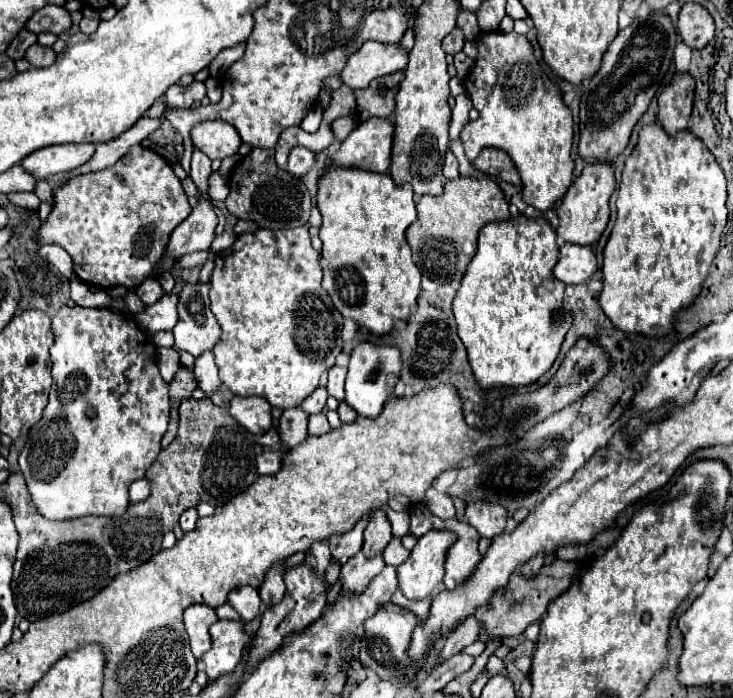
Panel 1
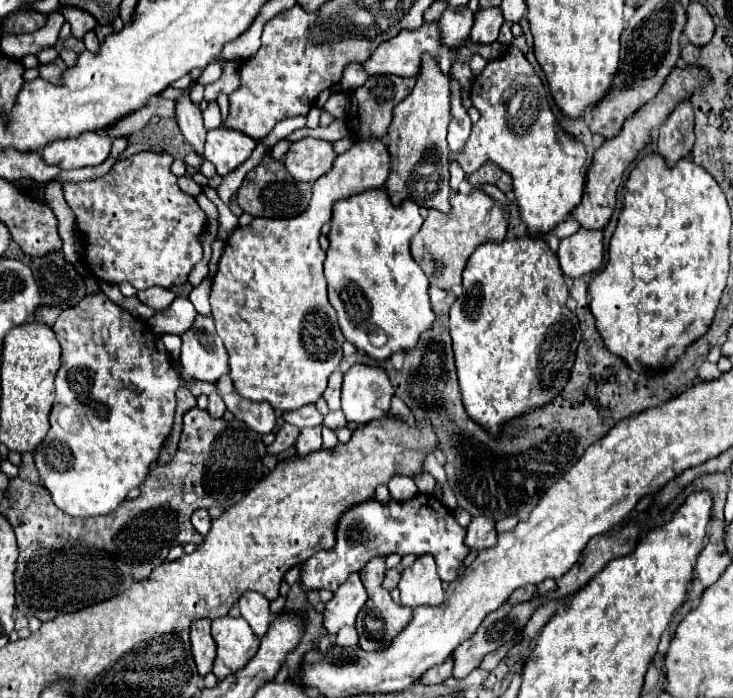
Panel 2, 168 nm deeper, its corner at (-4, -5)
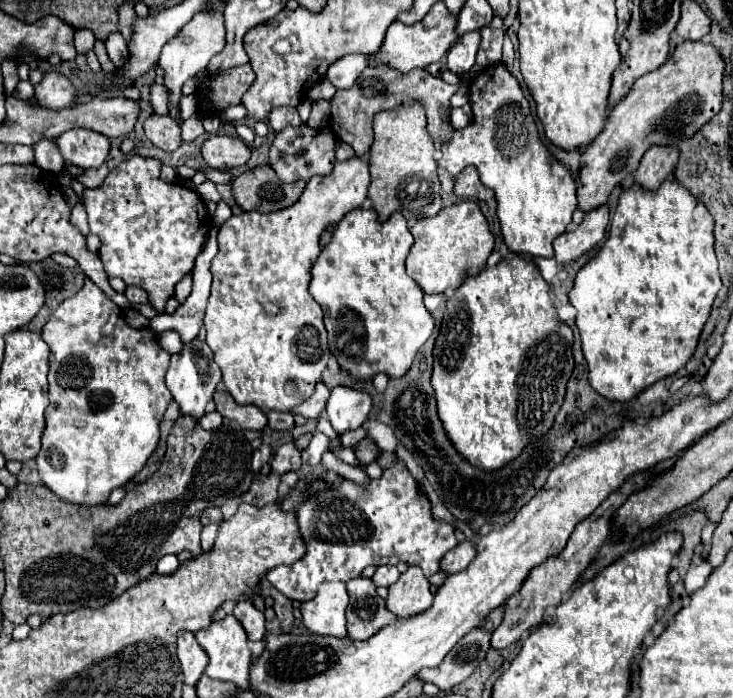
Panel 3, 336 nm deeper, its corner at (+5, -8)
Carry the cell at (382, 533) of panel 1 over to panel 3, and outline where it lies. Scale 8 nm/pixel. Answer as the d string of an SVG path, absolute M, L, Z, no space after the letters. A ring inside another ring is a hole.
M352 578L346 588L350 596L350 604L346 610L346 628L350 638L368 640L382 626L388 626L396 620L394 614L386 610L384 598L376 594L376 586L370 578Z

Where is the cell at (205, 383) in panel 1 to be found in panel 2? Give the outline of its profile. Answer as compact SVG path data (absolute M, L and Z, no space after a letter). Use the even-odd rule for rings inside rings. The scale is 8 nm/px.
M213 383L213 385L215 385L215 391L211 391L211 395L209 395L209 407L207 407L207 411L209 411L213 417L223 417L223 413L225 413L225 403L223 403L219 391L217 391L217 383Z

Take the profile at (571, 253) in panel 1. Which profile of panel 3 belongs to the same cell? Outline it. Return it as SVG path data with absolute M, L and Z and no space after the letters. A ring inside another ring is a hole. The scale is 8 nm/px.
M602 204L592 212L588 212L582 224L578 224L574 232L562 234L554 242L554 252L556 252L554 258L558 260L558 264L568 264L578 256L582 256L584 252L588 252L590 248L594 248L604 238L608 226L608 214L610 214L608 204Z

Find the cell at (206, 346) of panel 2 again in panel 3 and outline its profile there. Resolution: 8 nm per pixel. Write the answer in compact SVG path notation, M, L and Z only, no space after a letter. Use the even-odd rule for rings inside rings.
M194 340L194 342L184 344L182 352L178 352L178 354L172 356L170 368L166 372L166 386L172 392L172 398L178 404L180 412L184 416L192 416L196 420L202 418L204 408L212 400L212 394L216 392L216 386L218 386L220 380L222 380L222 374L220 374L218 364L214 362L214 354L200 340Z

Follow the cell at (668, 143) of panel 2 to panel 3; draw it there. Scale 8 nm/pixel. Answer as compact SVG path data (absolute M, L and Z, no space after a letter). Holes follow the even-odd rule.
M654 146L650 148L638 170L634 172L634 182L644 190L656 190L670 174L678 162L678 150L674 146Z

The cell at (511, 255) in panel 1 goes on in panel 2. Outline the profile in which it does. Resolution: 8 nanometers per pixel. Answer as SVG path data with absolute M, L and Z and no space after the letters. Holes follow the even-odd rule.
M517 237L517 239L505 239L505 241L487 241L481 247L475 249L475 253L469 257L467 267L463 271L463 295L455 299L453 307L451 307L451 319L449 319L449 327L451 327L451 339L453 339L453 351L455 351L455 365L457 365L457 377L459 377L459 385L461 385L461 395L463 395L463 405L467 409L467 415L477 421L481 427L485 427L489 433L497 433L499 427L513 419L519 417L523 411L543 405L547 401L551 401L567 383L569 379L569 369L573 367L575 361L575 349L581 341L581 329L579 329L579 321L577 315L573 311L567 309L567 299L569 299L569 289L565 285L561 267L559 267L559 259L557 255L549 249L547 241L541 237Z

